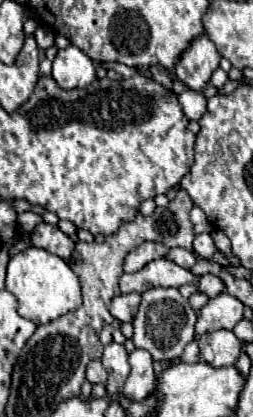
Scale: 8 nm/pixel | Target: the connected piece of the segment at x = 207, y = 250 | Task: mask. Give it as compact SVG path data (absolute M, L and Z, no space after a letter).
M208 232L196 234L196 238L194 238L194 252L196 252L198 258L204 258L204 260L212 258L212 254L216 252L216 248L214 248L214 242L212 242L212 238L210 238Z

